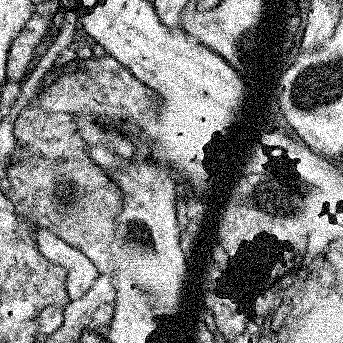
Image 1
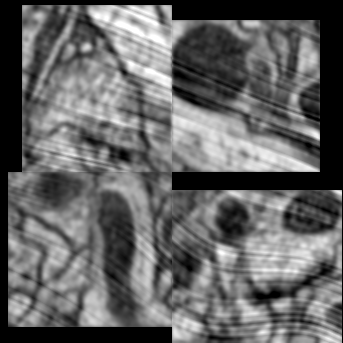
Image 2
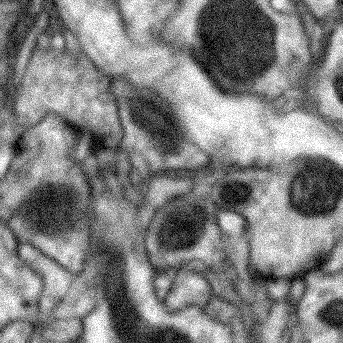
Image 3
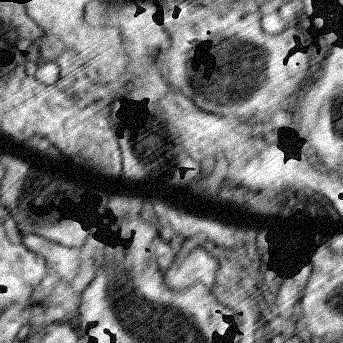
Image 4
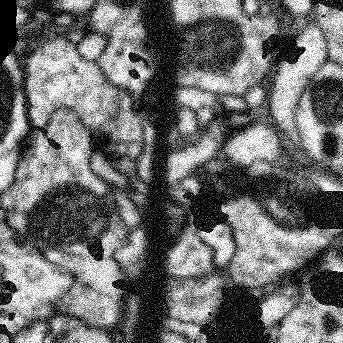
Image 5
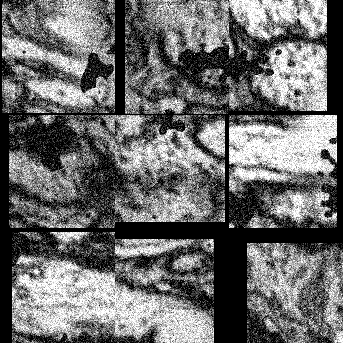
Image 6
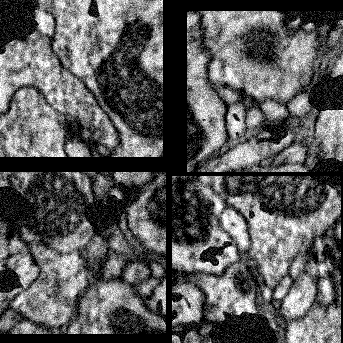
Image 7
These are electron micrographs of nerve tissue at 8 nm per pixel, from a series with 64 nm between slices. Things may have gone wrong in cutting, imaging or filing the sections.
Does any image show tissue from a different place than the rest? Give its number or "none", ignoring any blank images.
6

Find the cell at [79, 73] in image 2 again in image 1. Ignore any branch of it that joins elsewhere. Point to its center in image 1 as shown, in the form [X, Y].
[104, 89]

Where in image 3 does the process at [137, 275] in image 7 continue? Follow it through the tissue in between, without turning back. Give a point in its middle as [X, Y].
[163, 284]

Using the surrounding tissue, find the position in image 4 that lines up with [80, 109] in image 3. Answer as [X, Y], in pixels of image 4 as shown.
[74, 133]

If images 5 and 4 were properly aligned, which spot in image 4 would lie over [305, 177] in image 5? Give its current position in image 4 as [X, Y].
[318, 187]

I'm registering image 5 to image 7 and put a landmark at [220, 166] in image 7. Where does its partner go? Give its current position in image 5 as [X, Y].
[179, 157]

